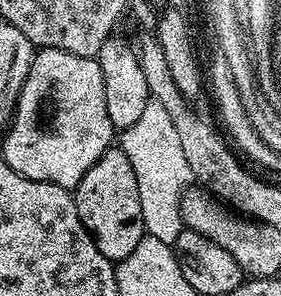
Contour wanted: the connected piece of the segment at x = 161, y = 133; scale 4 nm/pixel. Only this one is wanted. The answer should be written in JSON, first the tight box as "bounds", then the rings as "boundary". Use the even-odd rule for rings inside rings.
{"bounds":[121,100,193,231],"boundary":[[[154,100],[147,102],[145,112],[141,112],[137,124],[122,131],[121,138],[121,148],[125,156],[129,156],[129,164],[133,164],[133,172],[137,176],[137,192],[147,190],[143,198],[151,198],[151,194],[155,194],[155,198],[151,198],[155,206],[141,210],[141,216],[147,214],[147,219],[143,221],[144,231],[151,226],[151,222],[175,222],[175,218],[182,220],[181,212],[175,214],[175,206],[181,208],[182,196],[192,185],[193,179],[181,149],[177,128],[173,128],[169,112],[165,112],[165,104]],[[151,214],[155,214],[155,218],[151,218]]]}

